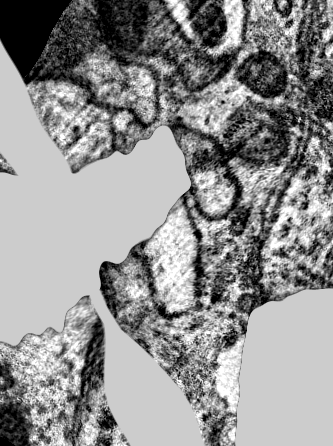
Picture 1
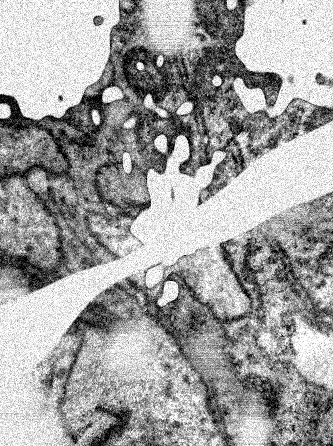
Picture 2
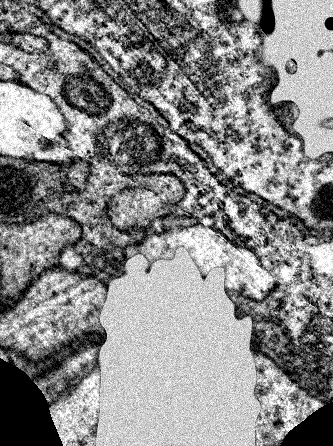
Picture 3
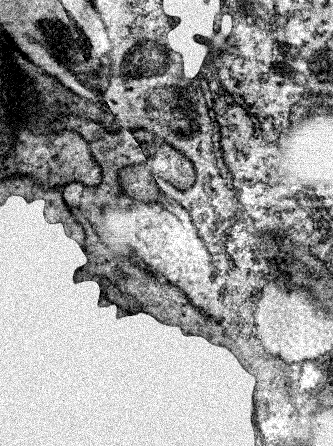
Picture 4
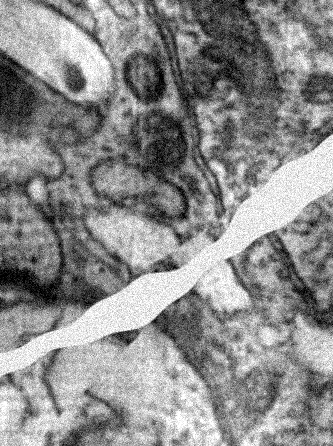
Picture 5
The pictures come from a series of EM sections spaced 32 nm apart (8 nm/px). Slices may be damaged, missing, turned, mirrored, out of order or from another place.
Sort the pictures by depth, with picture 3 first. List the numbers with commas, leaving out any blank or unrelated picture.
3, 5, 2, 1, 4

